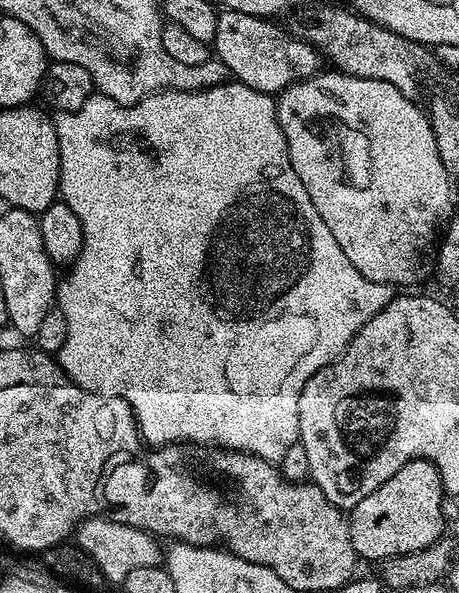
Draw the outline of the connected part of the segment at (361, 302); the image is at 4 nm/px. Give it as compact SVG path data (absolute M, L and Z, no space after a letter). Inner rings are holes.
M227 82L211 88L201 88L199 92L185 92L184 90L154 92L135 104L118 104L112 98L95 94L90 96L78 110L57 113L53 117L53 121L60 146L58 194L61 203L68 205L76 213L76 218L80 218L80 226L84 230L84 242L80 254L74 263L69 265L67 272L70 273L63 280L61 277L56 288L56 306L68 322L68 338L64 338L64 346L56 354L57 362L63 373L69 376L73 384L79 384L84 390L95 392L101 396L115 396L128 402L128 406L134 412L134 421L138 423L141 439L145 443L147 440L150 446L170 446L175 442L193 442L198 446L217 446L219 449L232 448L236 452L250 452L253 456L271 462L281 461L285 453L299 443L300 394L308 382L308 378L312 378L312 374L316 374L324 366L331 364L350 344L350 339L369 320L376 318L376 314L380 314L380 310L384 310L384 306L388 306L388 302L394 300L396 288L393 284L381 284L364 278L364 274L360 274L360 270L356 270L356 266L352 266L352 262L348 262L344 250L340 250L340 242L336 242L336 238L332 238L332 230L328 230L328 226L324 226L324 218L320 218L320 214L316 214L316 206L312 206L312 198L308 198L308 190L304 190L304 182L300 182L300 178L296 178L296 170L292 170L288 142L284 138L284 130L280 130L278 125L275 97L239 82Z

